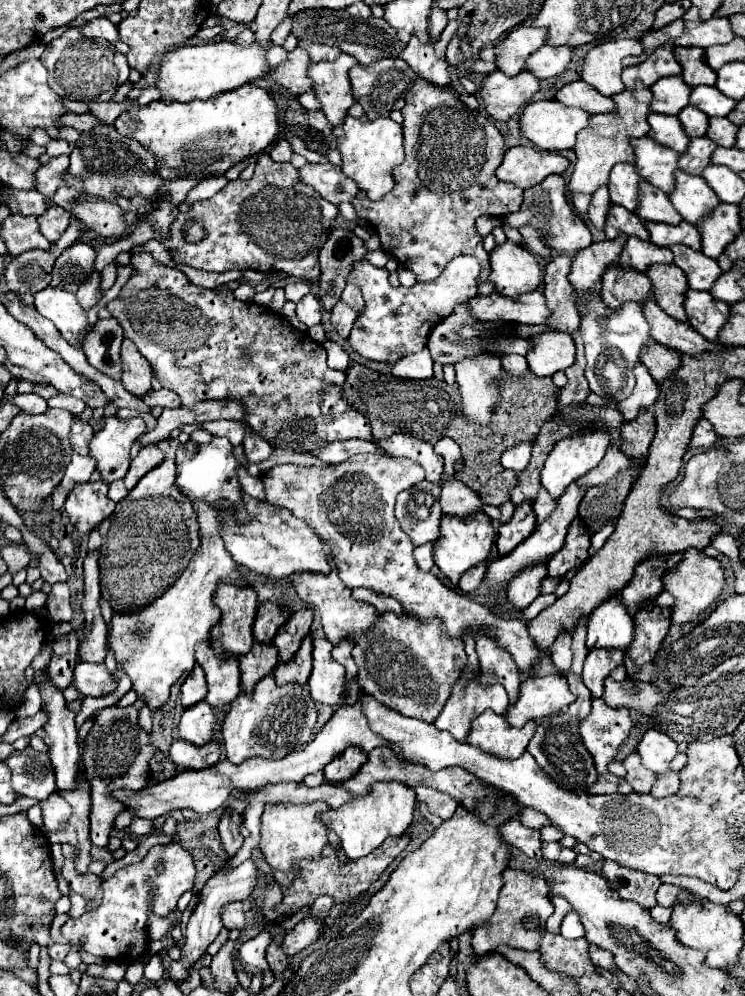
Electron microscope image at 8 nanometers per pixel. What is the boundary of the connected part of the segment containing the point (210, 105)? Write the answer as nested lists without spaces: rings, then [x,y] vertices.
[[[250,83],[204,101],[152,101],[150,105],[134,107],[122,113],[114,121],[114,127],[120,135],[128,135],[144,143],[144,147],[152,149],[152,153],[164,161],[162,177],[166,181],[176,181],[182,177],[208,179],[210,175],[224,175],[230,167],[244,161],[246,157],[262,153],[278,139],[276,103],[264,89]]]

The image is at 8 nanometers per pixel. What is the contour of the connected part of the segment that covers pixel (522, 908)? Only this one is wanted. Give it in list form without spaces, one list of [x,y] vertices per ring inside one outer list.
[[[506,869],[502,877],[504,877],[504,887],[500,889],[494,915],[484,925],[472,931],[474,953],[484,955],[496,949],[498,945],[508,945],[508,947],[524,949],[524,951],[538,951],[540,939],[544,933],[544,923],[554,911],[550,897],[548,897],[548,881],[544,881],[542,877],[530,875],[526,871],[518,871],[518,869]]]

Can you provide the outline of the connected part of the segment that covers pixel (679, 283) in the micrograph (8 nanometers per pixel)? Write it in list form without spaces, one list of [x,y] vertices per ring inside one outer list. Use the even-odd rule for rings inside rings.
[[[674,263],[672,265],[652,265],[648,267],[646,275],[652,283],[652,291],[654,291],[658,305],[670,317],[678,321],[686,321],[682,301],[688,291],[688,281],[686,281],[684,271],[680,271]]]

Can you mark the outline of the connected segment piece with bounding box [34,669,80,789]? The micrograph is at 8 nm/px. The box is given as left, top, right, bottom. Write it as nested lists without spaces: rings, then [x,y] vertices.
[[[36,671],[34,673],[34,679],[38,683],[38,689],[40,689],[40,695],[42,695],[42,711],[48,713],[48,721],[44,723],[44,743],[50,747],[48,755],[50,755],[50,761],[54,765],[54,771],[56,771],[56,781],[58,781],[58,789],[74,789],[76,785],[76,775],[78,775],[78,757],[80,757],[80,747],[78,747],[78,729],[76,729],[76,723],[74,723],[74,717],[76,713],[72,713],[66,705],[66,699],[62,695],[60,689],[52,689],[52,685],[48,685],[48,671]]]

